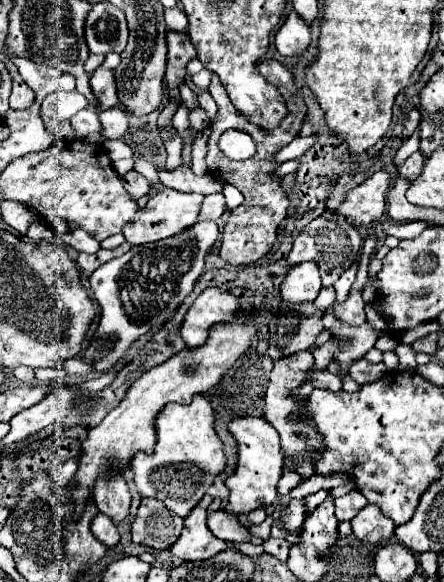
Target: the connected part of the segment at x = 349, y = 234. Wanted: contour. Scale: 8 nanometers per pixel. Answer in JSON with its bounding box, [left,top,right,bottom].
[289,213,363,287]

